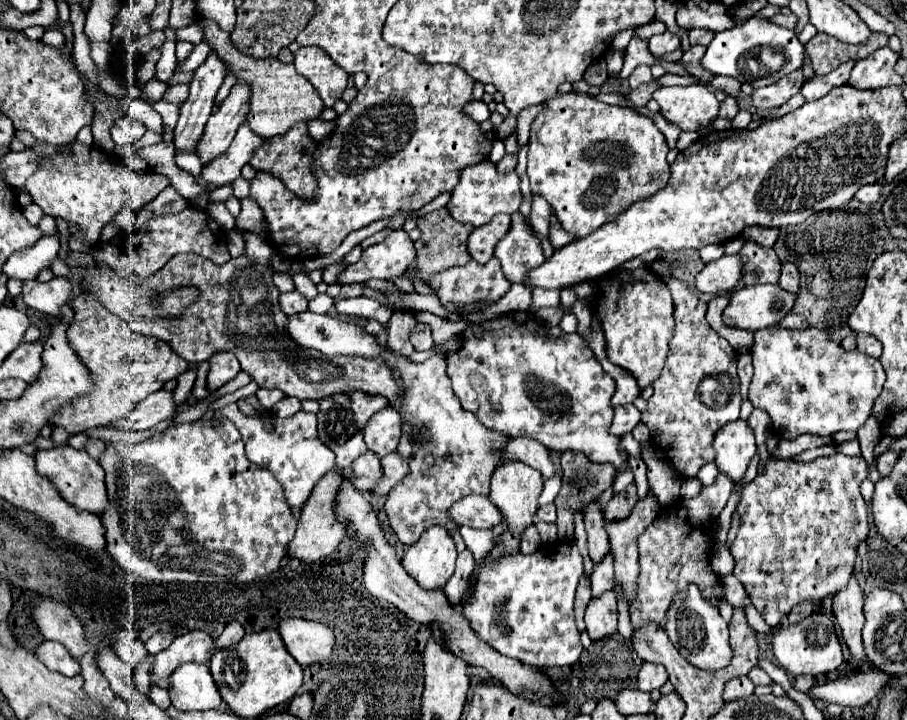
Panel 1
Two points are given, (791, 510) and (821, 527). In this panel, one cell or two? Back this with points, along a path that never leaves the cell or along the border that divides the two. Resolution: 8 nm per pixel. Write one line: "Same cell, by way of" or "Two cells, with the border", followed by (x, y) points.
Same cell, by way of (809, 506)

